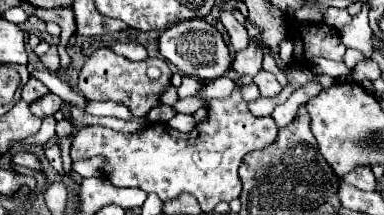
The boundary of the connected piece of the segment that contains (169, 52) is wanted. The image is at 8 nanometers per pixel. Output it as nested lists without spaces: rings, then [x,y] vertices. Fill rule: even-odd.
[[[201,18],[185,20],[167,28],[159,38],[159,52],[165,60],[175,64],[183,74],[201,82],[215,80],[231,68],[231,56],[227,44],[223,42],[223,36],[217,32],[217,28],[213,28]]]

